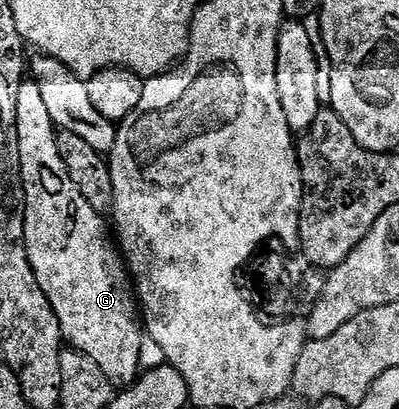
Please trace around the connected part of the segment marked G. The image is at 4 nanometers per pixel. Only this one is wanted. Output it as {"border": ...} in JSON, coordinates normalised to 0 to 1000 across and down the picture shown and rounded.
{"border":[[[93,196],[55,198],[48,215],[45,347],[55,391],[55,445],[65,469],[63,604],[93,665],[93,680],[100,682],[105,704],[123,716],[128,743],[148,773],[153,814],[170,834],[173,826],[183,834],[175,839],[190,853],[228,870],[228,880],[238,880],[238,890],[248,890],[248,900],[258,900],[258,910],[273,917],[276,927],[331,929],[356,902],[358,797],[348,785],[348,729],[338,716],[338,689],[318,658],[296,594],[278,579],[276,555],[271,562],[253,535],[256,516],[223,496],[223,482],[206,469],[203,452],[163,399],[135,271],[125,269]]]}

